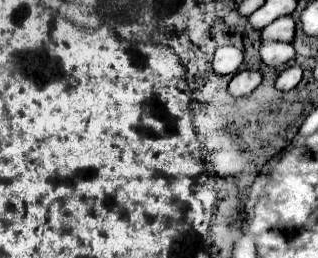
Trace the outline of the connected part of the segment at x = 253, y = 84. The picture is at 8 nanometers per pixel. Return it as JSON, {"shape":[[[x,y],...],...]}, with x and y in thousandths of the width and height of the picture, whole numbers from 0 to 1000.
{"shape":[[[770,267],[770,275],[752,275],[733,291],[726,322],[720,322],[720,360],[733,376],[770,376],[783,360],[796,360],[814,322],[821,322],[827,291],[821,275],[802,275],[802,267]]]}

